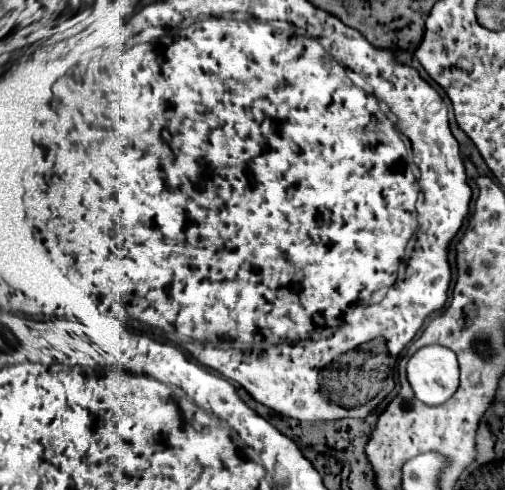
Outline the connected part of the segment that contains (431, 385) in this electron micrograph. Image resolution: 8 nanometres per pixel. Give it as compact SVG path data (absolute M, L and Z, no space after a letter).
M442 345L418 349L408 361L408 381L416 399L426 405L446 403L458 389L458 361L454 351Z

